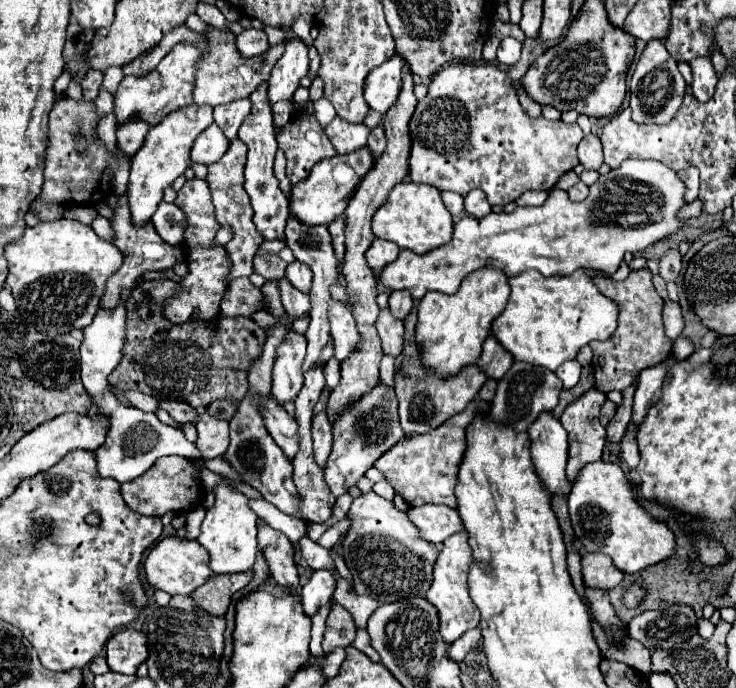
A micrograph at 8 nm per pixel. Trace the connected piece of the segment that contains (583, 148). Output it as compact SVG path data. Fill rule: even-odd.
M587 135L579 147L577 147L577 153L579 153L579 163L585 167L585 169L599 169L603 165L603 149L601 149L601 141L599 137L595 135Z

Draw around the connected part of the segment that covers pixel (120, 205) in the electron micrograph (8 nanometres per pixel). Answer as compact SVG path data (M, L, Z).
M127 193L119 195L117 205L113 207L113 219L111 221L111 229L113 229L113 243L127 251L127 259L123 263L123 267L107 281L107 291L103 293L103 303L101 307L117 307L119 305L119 295L123 295L123 291L127 289L135 289L137 283L143 279L145 273L153 273L153 271L165 271L171 269L177 261L185 261L183 251L179 247L171 247L167 243L163 243L163 239L159 239L155 227L151 227L151 223L147 223L147 227L135 227L131 223L131 211L127 207Z

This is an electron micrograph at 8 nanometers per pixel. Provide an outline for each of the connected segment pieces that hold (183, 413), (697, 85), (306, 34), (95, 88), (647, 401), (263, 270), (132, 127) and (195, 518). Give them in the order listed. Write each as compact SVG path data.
M159 401L159 407L165 409L177 423L187 423L187 421L197 421L199 419L197 409L191 409L187 403L179 403L179 401Z
M693 59L689 65L693 71L693 81L691 81L693 95L699 101L711 99L715 85L717 85L717 73L715 73L711 61L709 59Z
M299 15L299 17L293 21L293 25L291 25L291 29L293 29L301 39L305 39L305 43L309 46L312 46L314 41L310 35L311 25L313 25L313 17L311 17L311 15Z
M89 71L81 81L81 87L83 87L83 97L81 99L83 101L93 101L97 97L101 85L103 85L103 73L101 71Z
M675 357L665 359L657 367L643 369L639 373L639 387L635 391L635 403L633 403L633 423L639 427L641 421L647 417L649 407L653 407L661 399L661 385L667 375L667 369L675 363Z
M259 251L253 261L255 273L263 275L265 279L281 279L285 276L287 263L285 263L278 254L269 253L269 251Z
M127 121L123 127L119 127L117 131L117 147L119 151L123 151L125 155L135 155L135 151L139 151L139 147L145 141L145 135L149 131L149 125L143 121Z
M197 507L197 509L193 509L193 513L189 513L187 515L187 539L195 539L197 535L199 535L199 527L201 527L201 521L203 521L203 517L205 517L205 509L203 507Z

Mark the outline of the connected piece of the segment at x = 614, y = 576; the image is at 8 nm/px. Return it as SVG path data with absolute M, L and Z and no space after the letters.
M585 553L583 561L583 581L587 587L599 587L605 591L611 591L623 581L623 573L613 567L611 559L603 553Z

